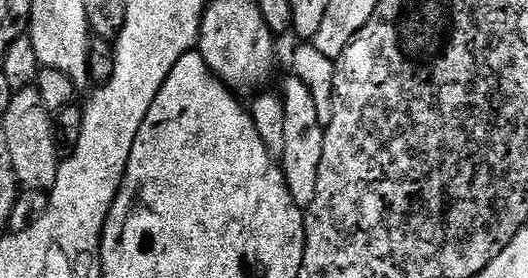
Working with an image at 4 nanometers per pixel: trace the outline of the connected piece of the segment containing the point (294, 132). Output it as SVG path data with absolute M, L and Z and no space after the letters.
M296 76L287 77L282 89L280 88L284 103L284 155L280 158L280 165L286 174L292 199L296 199L299 207L305 210L312 203L312 199L316 199L316 179L320 171L320 155L324 151L326 131L320 123L311 91Z

